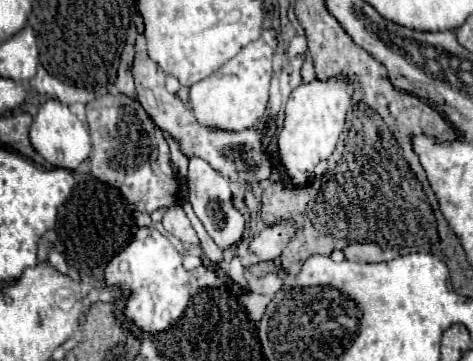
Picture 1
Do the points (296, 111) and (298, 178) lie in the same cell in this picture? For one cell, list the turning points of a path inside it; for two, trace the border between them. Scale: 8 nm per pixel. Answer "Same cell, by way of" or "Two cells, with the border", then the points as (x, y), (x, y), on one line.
Same cell, by way of (296, 172)

